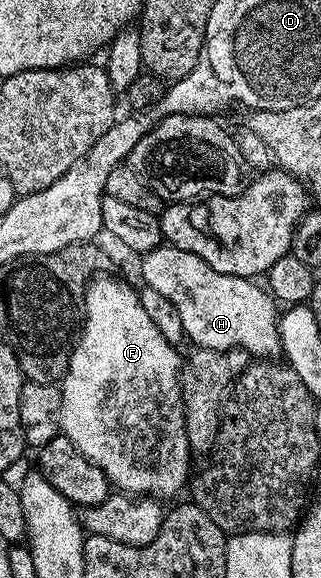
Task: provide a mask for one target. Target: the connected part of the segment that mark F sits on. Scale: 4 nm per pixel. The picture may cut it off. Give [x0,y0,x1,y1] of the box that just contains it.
[59,275,191,499]

